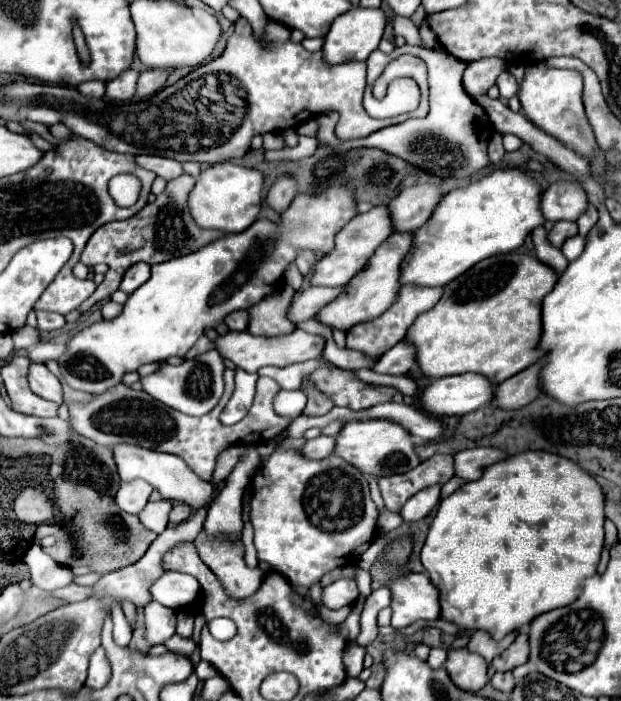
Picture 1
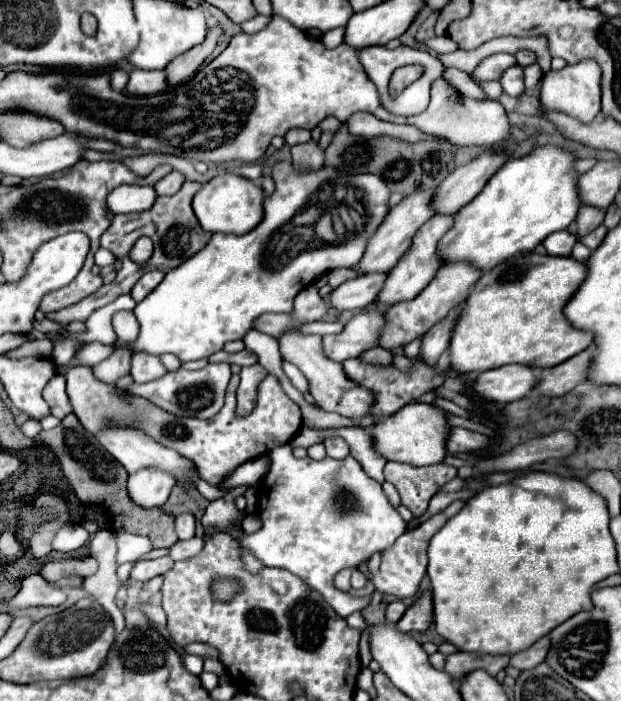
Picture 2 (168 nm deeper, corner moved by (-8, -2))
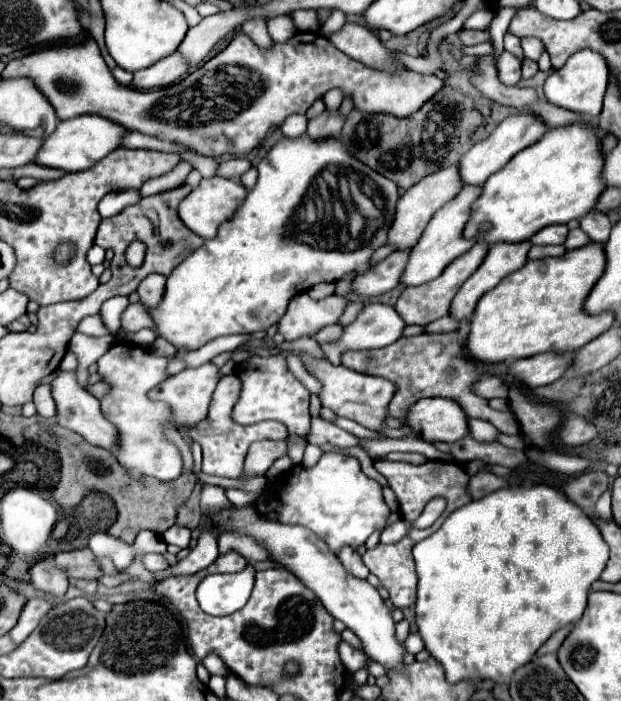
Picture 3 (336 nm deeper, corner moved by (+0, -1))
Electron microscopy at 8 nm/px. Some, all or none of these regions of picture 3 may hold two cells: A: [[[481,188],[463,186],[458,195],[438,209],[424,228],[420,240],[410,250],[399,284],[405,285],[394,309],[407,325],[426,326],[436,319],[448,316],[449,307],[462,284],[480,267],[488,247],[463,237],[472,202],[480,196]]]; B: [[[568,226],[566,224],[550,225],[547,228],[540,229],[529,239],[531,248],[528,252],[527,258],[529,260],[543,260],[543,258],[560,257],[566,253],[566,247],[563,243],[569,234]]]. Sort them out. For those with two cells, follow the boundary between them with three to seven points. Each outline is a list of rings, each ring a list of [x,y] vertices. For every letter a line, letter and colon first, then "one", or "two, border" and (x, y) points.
A: two, border (476, 243), (457, 256), (433, 279), (422, 284), (405, 287)
B: two, border (562, 245), (546, 245), (531, 246)

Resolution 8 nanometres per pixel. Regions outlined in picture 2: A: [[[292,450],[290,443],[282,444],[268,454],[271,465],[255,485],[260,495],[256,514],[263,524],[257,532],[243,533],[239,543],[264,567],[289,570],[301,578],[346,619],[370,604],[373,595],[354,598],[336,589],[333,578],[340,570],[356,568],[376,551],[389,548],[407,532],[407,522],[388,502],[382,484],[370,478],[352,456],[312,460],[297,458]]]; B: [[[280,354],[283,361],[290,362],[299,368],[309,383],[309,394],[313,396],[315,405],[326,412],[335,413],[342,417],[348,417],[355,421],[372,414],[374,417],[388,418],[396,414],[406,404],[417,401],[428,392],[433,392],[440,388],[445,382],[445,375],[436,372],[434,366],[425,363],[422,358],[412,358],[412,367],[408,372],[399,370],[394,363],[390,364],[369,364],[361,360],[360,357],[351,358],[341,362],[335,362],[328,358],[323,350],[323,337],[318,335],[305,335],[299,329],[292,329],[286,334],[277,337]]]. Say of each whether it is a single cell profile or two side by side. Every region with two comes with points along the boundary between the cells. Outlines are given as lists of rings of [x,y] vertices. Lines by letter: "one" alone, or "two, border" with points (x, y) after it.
A: one
B: two, border (343, 363), (342, 367), (345, 373), (373, 393), (374, 403), (371, 407), (371, 413)

